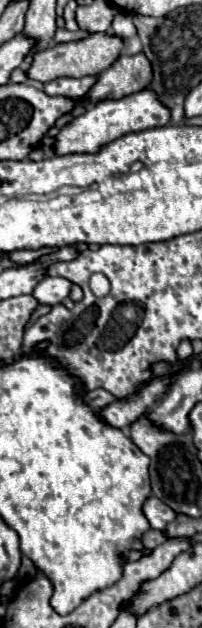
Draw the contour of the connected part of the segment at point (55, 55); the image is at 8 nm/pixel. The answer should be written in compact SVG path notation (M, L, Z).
M92 33L90 37L76 41L76 43L60 43L54 49L42 49L34 55L30 67L26 69L28 79L32 81L40 81L40 83L48 83L54 81L56 77L84 77L84 75L96 75L100 71L104 71L106 67L110 67L120 51L124 49L124 43L120 37L108 35L108 33Z

